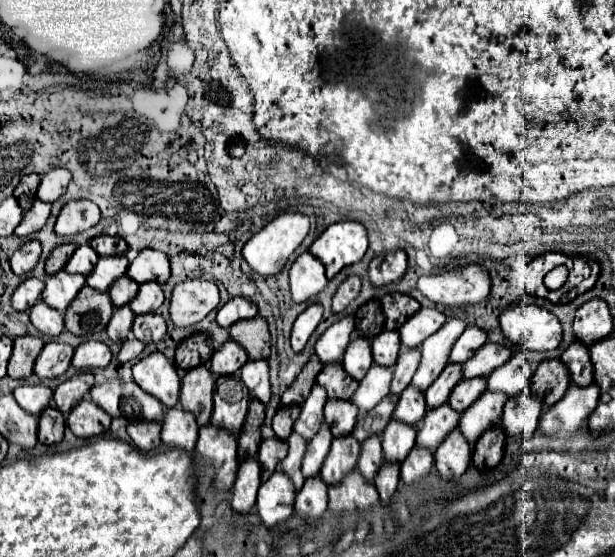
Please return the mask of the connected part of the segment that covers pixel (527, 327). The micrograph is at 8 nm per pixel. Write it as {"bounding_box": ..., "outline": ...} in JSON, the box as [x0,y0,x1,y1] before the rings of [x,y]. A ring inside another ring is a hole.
{"bounding_box":[501,303,561,351],"outline":[[[511,303],[501,313],[501,329],[509,341],[523,343],[531,351],[549,351],[561,343],[559,319],[551,311],[547,311],[545,307],[537,307],[535,303]]]}

